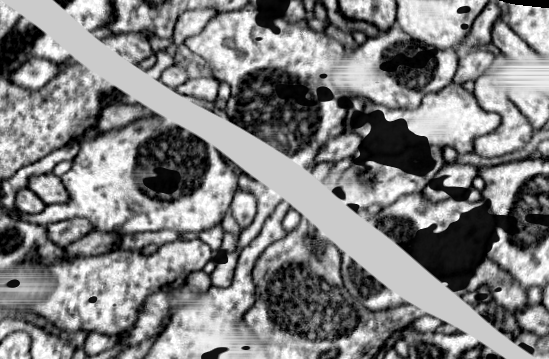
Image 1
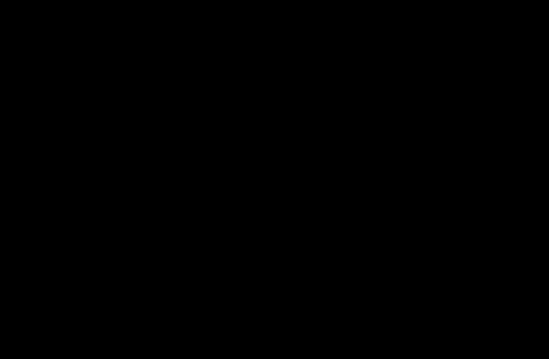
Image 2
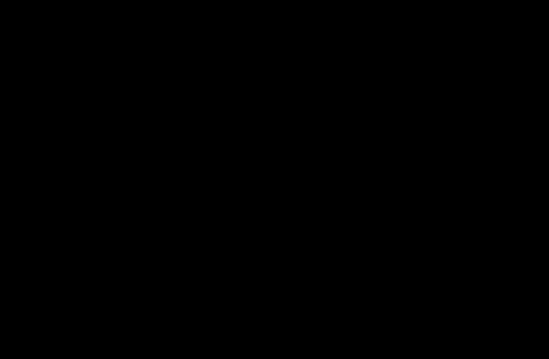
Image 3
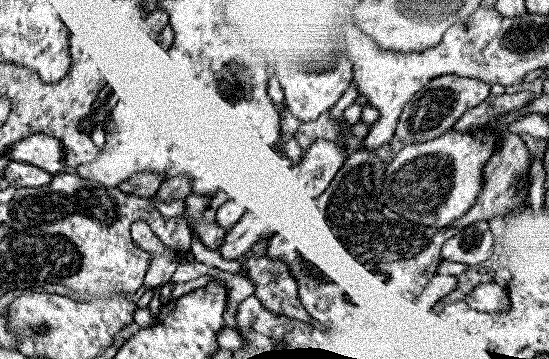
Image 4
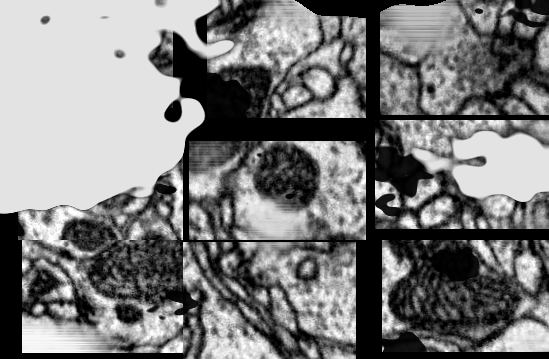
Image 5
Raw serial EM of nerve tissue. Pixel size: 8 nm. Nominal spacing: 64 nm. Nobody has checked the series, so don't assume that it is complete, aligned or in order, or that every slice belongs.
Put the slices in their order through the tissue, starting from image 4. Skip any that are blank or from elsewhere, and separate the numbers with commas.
4, 5, 1

